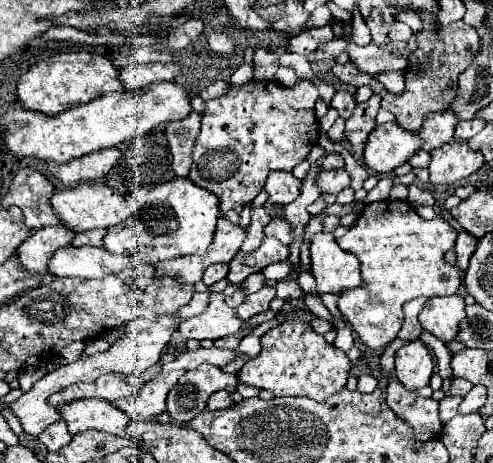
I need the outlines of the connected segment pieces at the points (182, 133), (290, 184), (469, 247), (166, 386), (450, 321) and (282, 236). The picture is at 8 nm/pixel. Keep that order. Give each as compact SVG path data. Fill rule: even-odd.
M192 111L185 119L177 123L167 123L165 135L173 155L173 171L179 177L187 177L191 169L191 151L193 143L200 132L201 113ZM193 129L193 131L191 131Z
M271 171L265 183L265 191L269 193L267 201L273 205L289 205L299 195L299 185L301 181L295 179L293 173Z
M459 233L457 237L457 243L455 243L455 251L457 251L457 267L461 267L463 271L467 269L469 265L469 259L471 259L471 253L475 251L475 245L477 245L477 239L467 235L467 233Z
M211 347L211 349L197 349L197 351L191 351L191 353L183 353L183 355L179 355L179 357L175 357L171 363L165 363L163 365L163 369L161 369L161 373L157 375L157 377L153 377L149 383L145 383L135 395L131 395L131 397L127 397L127 399L123 399L123 401L111 401L111 405L115 405L115 407L119 407L123 413L127 413L127 417L133 421L161 421L159 417L165 413L165 397L167 397L167 393L169 393L169 389L177 383L177 379L185 373L185 371L189 371L189 369L195 369L197 365L201 365L201 363L213 363L213 365L217 365L217 367L221 367L221 365L225 365L225 363L229 363L229 361L233 361L235 359L235 351L229 351L229 349L217 349L217 347Z
M461 295L431 297L419 313L419 323L431 335L449 343L459 333L459 321L465 317L465 301Z
M271 219L271 223L265 227L265 233L271 233L279 241L283 241L285 245L291 243L291 225L283 219Z

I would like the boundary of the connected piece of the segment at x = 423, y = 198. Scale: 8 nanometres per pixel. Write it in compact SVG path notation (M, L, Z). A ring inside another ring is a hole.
M414 184L408 186L408 200L411 204L418 206L433 206L434 197L426 190L423 190Z

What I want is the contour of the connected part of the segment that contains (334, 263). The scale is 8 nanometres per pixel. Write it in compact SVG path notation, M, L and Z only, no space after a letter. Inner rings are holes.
M317 233L311 239L311 273L317 281L319 293L333 293L341 295L345 289L355 289L363 285L363 277L359 271L359 261L355 255L343 251L331 233Z

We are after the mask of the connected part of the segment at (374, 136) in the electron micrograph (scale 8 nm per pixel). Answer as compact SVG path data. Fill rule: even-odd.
M383 123L369 133L363 161L371 171L387 175L395 167L407 163L417 149L421 149L421 139L417 133L409 133L397 123Z

